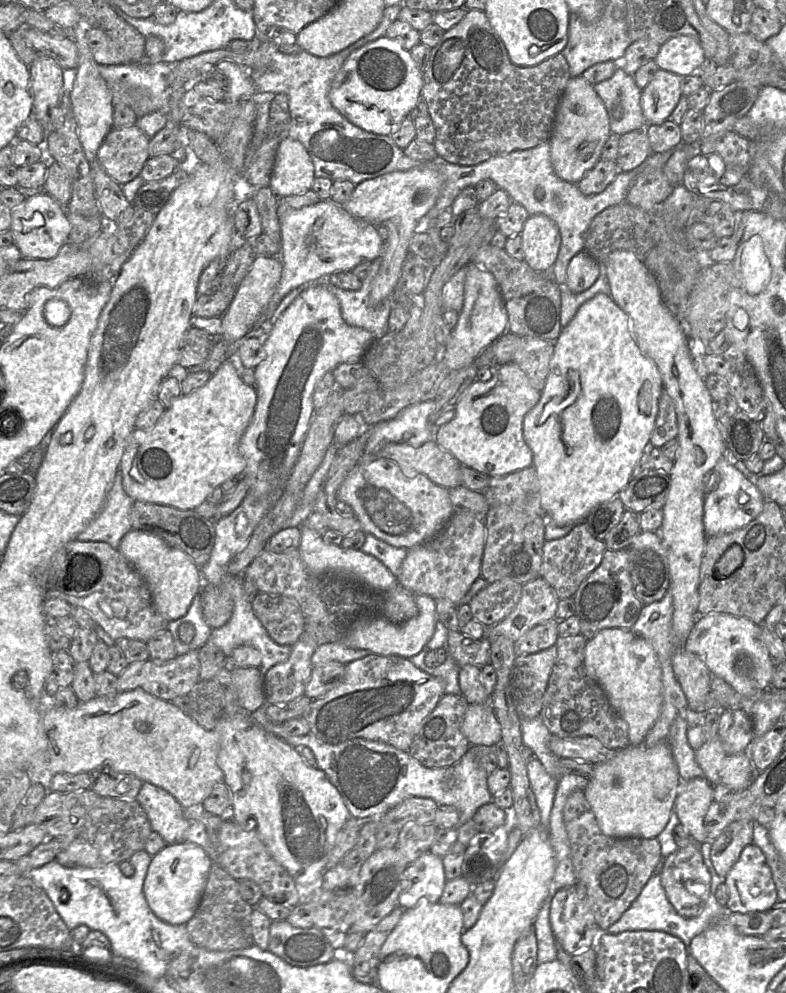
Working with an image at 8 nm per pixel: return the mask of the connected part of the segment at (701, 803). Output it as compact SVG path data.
M705 777L682 782L674 802L673 811L692 839L700 844L713 843L704 828L704 817L713 801L714 786Z

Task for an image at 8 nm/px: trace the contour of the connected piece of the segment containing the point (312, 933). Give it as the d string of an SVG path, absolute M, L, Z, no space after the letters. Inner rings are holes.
M286 920L271 922L267 950L297 967L327 963L335 957L335 950L319 929L295 927Z

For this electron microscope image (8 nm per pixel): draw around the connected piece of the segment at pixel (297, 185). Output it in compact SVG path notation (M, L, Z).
M289 137L280 141L269 183L273 193L278 198L303 195L314 179L314 165L304 146Z

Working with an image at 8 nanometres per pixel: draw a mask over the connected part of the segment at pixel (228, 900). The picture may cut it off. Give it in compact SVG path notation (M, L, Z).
M217 863L211 865L204 892L194 916L186 923L190 940L209 951L245 949L254 944L251 914L253 906L241 896L238 880Z

